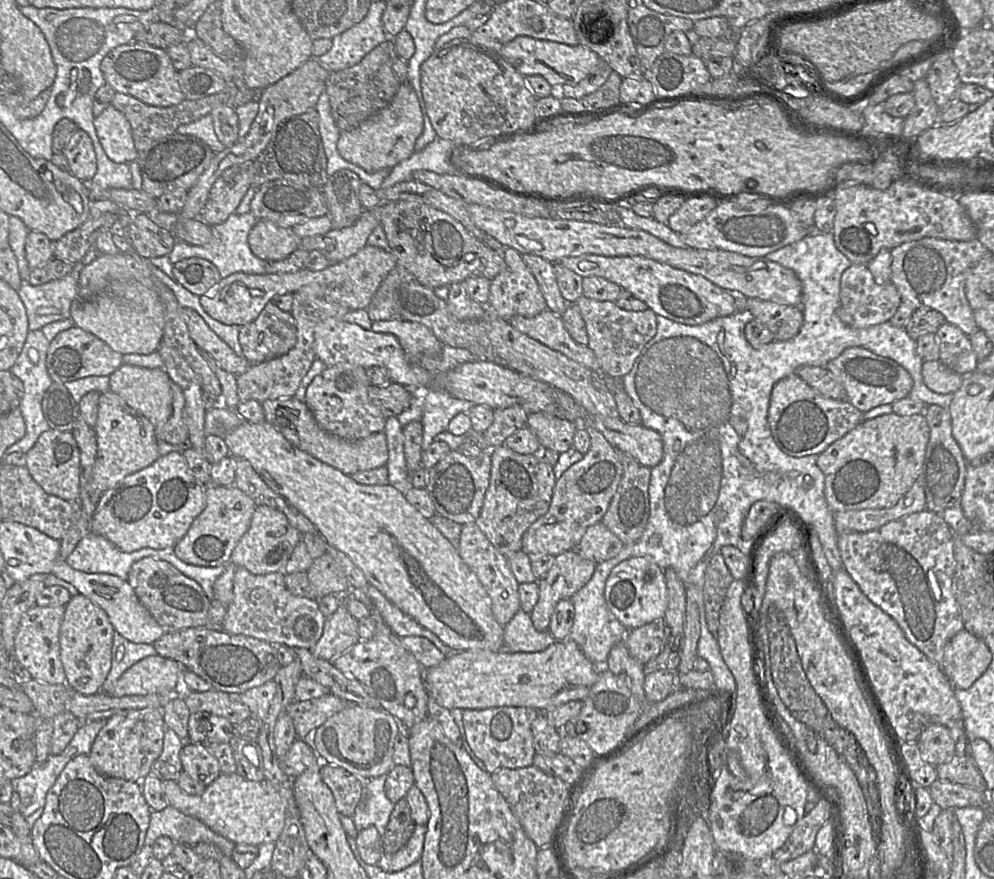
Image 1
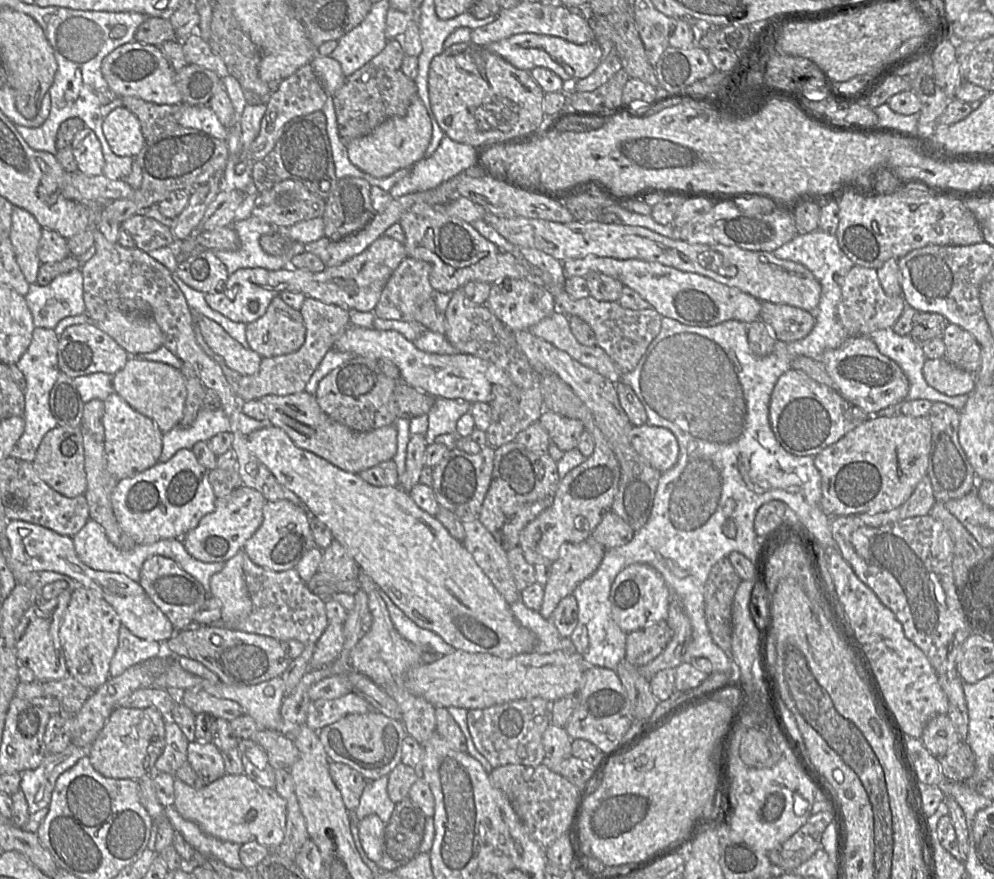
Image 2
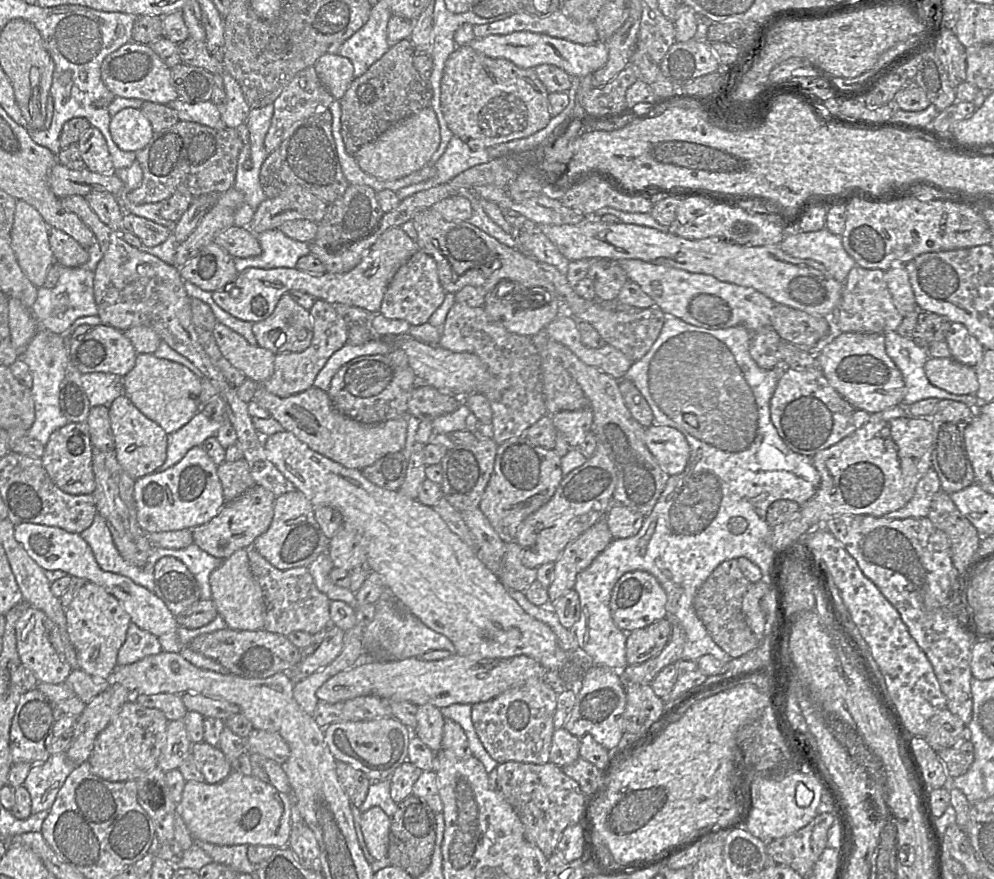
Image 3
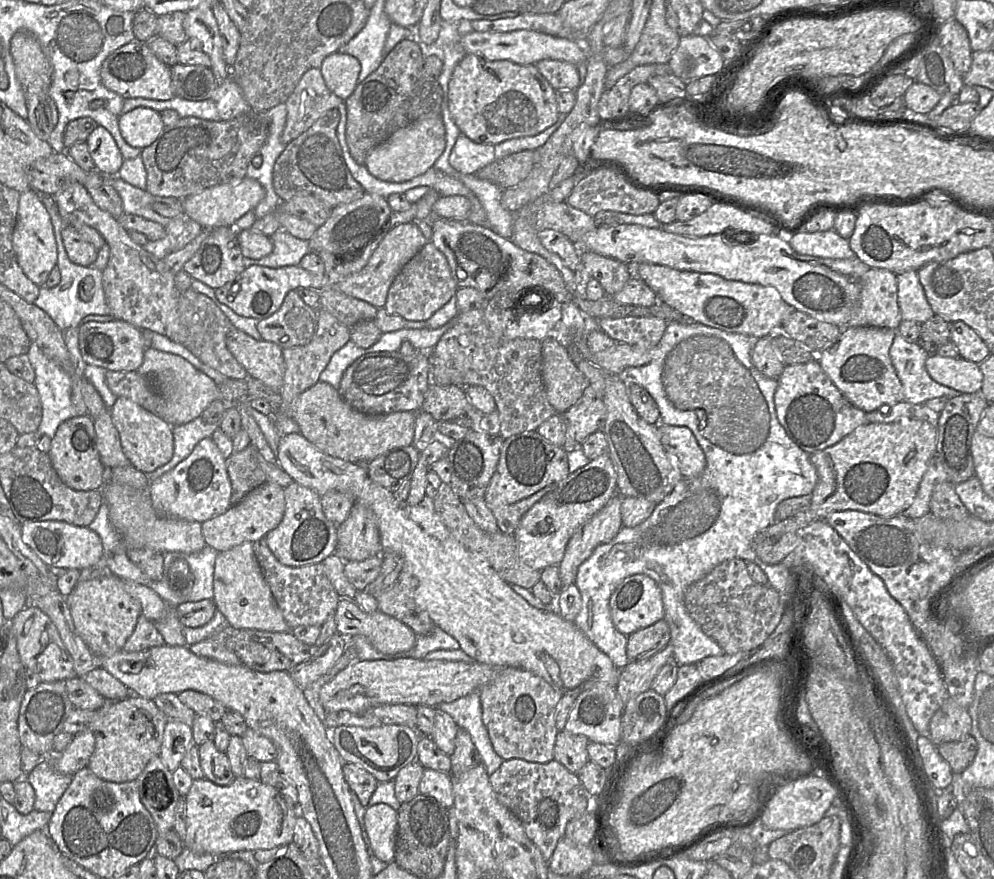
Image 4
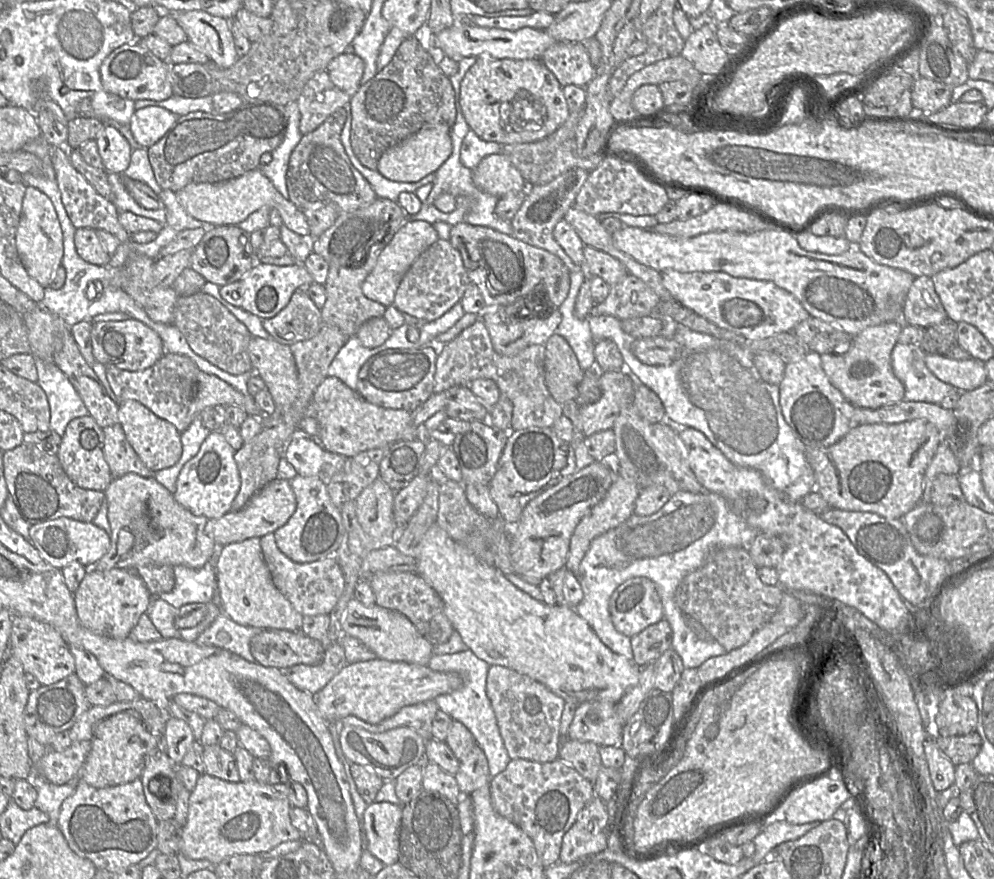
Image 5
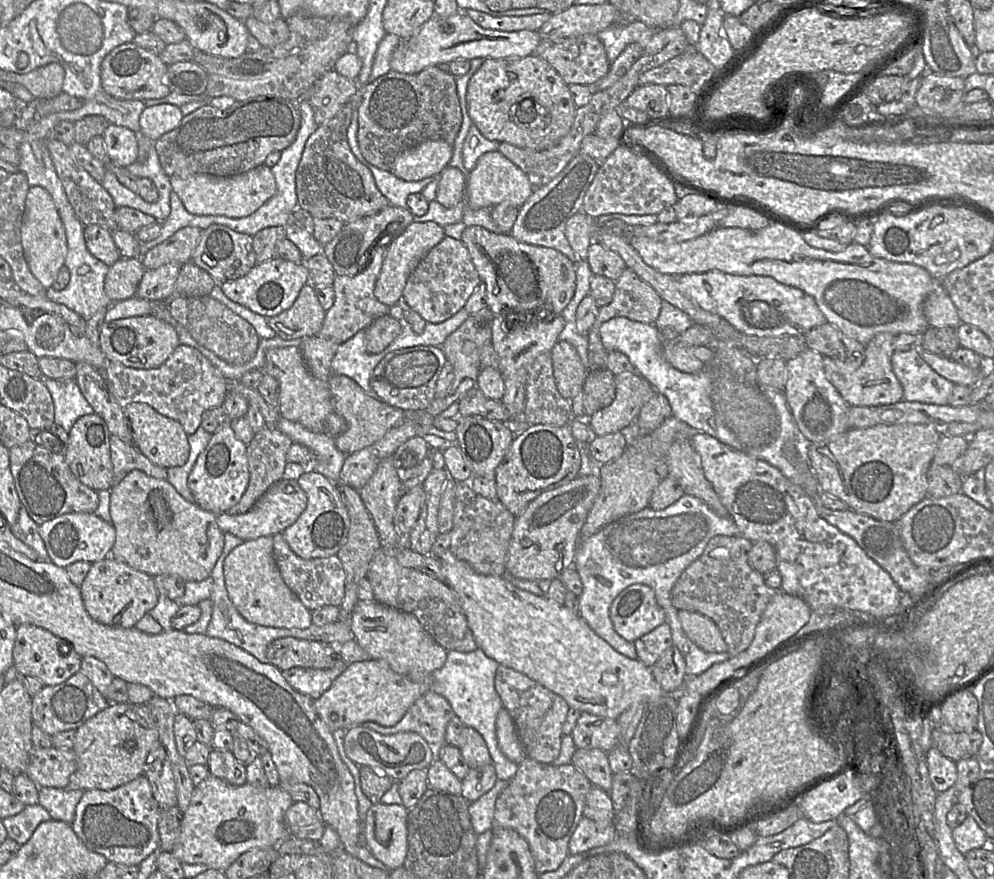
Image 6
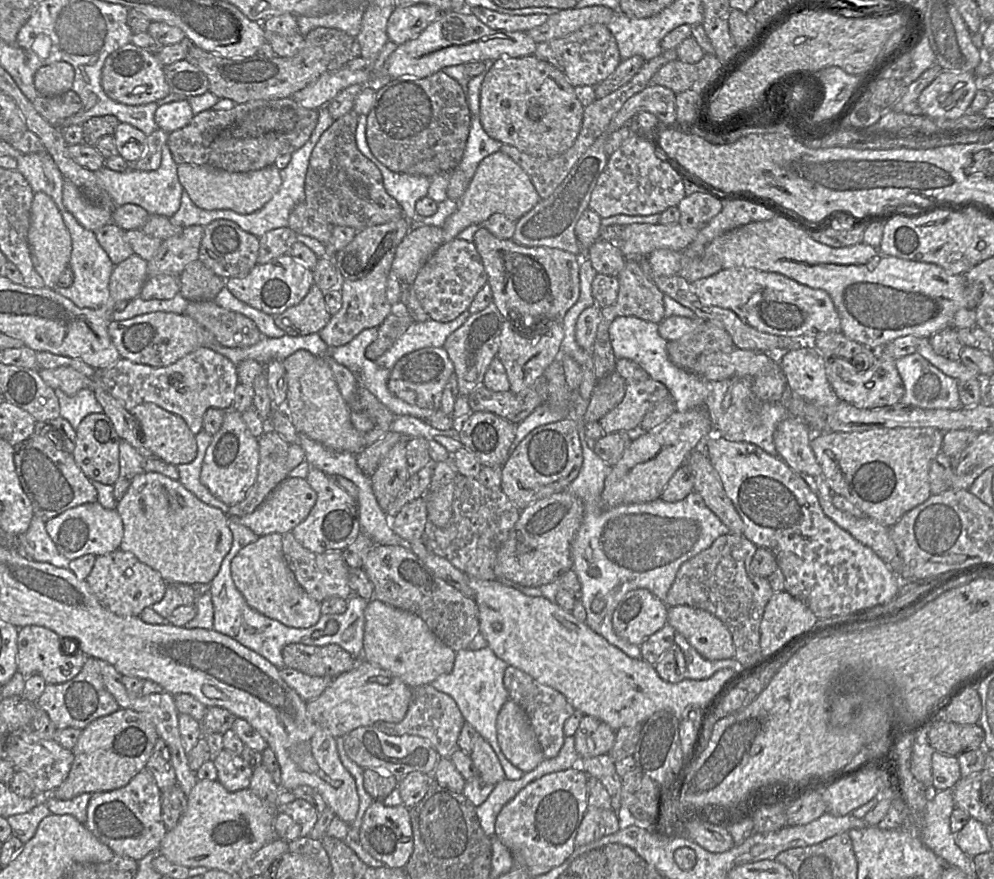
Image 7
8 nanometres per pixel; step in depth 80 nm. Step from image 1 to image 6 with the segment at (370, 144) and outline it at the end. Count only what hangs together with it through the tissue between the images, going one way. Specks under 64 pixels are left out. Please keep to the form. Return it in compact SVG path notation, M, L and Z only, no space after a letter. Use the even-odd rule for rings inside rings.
M441 140L424 141L402 152L393 163L390 172L405 181L420 181L438 177L449 165L453 146Z

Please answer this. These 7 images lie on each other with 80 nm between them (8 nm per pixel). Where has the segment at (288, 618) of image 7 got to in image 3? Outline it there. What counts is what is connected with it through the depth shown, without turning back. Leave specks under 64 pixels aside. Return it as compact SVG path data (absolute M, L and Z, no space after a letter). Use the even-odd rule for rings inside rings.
M239 549L224 559L222 564L211 573L209 581L211 599L228 629L263 630L265 617L263 591L251 572L246 549Z

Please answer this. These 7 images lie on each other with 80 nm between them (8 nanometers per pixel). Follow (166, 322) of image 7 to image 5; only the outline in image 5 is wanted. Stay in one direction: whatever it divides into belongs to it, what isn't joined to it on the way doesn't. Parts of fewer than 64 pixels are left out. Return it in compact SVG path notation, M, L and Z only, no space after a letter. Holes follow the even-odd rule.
M139 320L95 322L91 329L91 345L95 361L121 370L142 371L155 365L165 354L161 337Z

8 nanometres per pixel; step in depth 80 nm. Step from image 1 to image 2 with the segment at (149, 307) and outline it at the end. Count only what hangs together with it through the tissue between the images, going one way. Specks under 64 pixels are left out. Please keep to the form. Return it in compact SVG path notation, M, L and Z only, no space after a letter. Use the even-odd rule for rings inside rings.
M114 310L110 311L103 320L98 322L91 321L91 323L112 337L130 356L152 353L163 345L161 329L150 316L134 316Z

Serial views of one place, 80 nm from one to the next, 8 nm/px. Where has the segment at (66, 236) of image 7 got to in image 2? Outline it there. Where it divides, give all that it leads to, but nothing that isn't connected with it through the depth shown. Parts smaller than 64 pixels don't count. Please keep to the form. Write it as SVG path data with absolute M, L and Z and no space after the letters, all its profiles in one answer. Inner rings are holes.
M16 206L13 208L10 241L17 263L29 284L36 284L41 266L38 245L42 229L30 212Z

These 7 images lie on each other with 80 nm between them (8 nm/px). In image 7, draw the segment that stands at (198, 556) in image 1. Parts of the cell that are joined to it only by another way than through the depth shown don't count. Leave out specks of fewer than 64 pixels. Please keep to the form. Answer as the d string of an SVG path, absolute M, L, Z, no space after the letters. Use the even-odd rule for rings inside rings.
M287 477L254 512L240 517L229 516L229 522L235 521L243 525L259 537L270 534L285 534L291 532L307 518L316 503L316 499L317 494L306 479Z

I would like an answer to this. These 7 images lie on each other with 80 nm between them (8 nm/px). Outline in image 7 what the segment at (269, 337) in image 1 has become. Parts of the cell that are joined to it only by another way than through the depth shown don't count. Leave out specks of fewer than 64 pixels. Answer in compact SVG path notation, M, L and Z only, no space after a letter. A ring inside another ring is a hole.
M313 285L305 298L283 313L274 316L274 322L289 336L318 333L331 319L324 292Z

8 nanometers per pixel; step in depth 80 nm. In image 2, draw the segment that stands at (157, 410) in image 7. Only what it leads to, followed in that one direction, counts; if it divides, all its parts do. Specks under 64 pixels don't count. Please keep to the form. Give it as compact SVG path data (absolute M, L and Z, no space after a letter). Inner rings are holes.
M116 393L109 395L103 403L104 449L107 468L111 475L121 481L156 465L161 456L164 435L158 426L151 419L135 411Z

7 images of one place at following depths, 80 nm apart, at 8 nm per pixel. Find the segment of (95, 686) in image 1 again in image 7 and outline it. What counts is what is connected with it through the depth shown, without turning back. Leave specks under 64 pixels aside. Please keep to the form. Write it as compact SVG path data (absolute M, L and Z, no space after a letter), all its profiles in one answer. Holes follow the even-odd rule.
M120 549L96 556L85 581L98 601L119 616L139 616L145 608L162 600L168 587L159 572L140 562L132 553Z

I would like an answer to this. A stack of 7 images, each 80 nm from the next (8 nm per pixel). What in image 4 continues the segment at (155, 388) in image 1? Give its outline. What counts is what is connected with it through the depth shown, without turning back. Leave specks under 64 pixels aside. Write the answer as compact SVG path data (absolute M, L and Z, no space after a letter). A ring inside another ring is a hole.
M149 347L137 370L143 376L154 377L162 385L162 419L172 427L186 424L202 415L215 400L220 399L218 385L184 358Z

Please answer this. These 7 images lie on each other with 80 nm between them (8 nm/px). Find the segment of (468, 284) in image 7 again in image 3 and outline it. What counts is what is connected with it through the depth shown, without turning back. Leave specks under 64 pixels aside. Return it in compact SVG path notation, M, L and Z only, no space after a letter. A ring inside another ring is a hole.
M417 250L397 270L384 294L379 312L389 319L398 319L417 326L429 321L435 310L443 303L446 292L440 284L435 259Z

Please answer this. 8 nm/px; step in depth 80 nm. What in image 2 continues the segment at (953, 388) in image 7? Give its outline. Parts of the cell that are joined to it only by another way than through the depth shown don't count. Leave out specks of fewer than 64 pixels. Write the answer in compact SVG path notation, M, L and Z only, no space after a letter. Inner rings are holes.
M885 328L872 332L869 337L878 350L895 361L907 376L910 389L906 400L926 399L943 402L958 411L963 409L968 395L947 396L928 385L923 376L927 358L921 344L915 342L910 335L899 335L893 328Z

